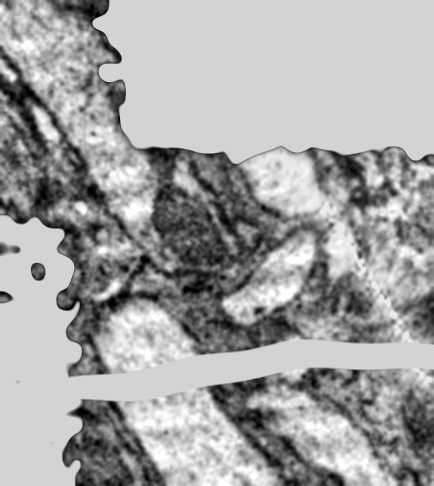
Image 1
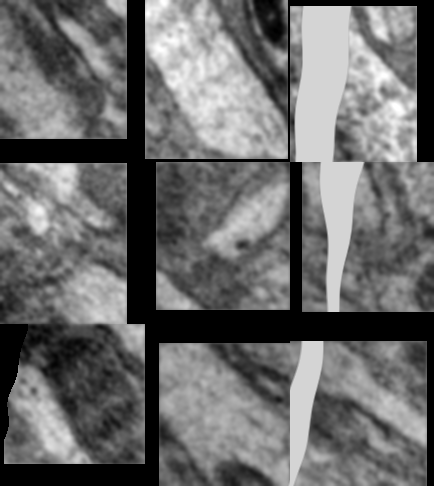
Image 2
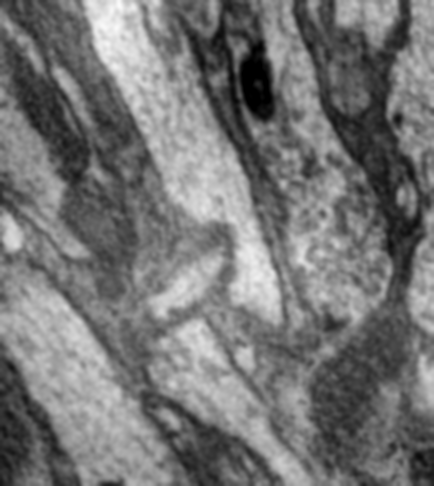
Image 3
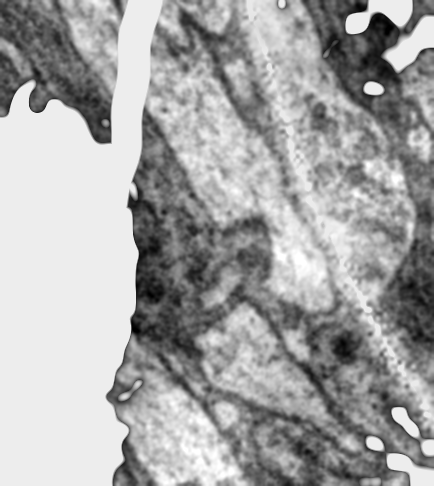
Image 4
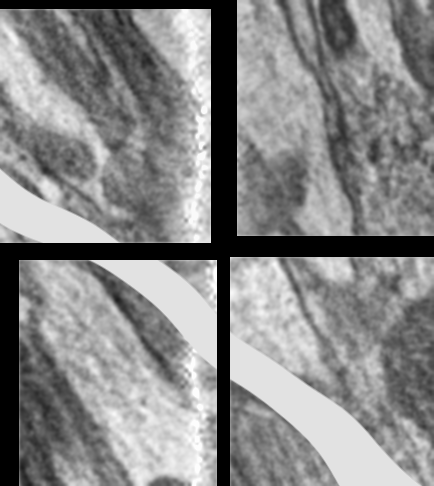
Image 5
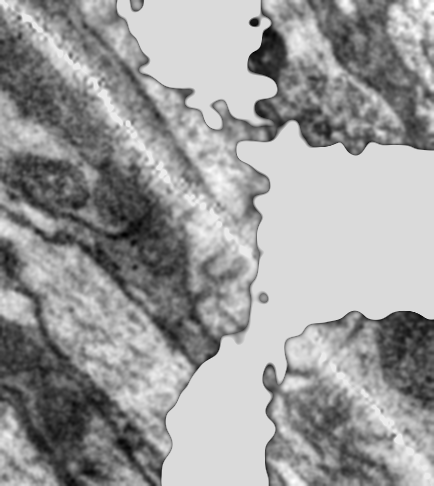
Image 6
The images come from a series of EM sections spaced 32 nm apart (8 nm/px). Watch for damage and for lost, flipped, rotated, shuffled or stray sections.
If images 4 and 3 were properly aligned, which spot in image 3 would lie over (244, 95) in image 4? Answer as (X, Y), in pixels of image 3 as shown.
(225, 108)

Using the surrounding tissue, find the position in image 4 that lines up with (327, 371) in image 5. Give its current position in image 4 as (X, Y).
(316, 405)

